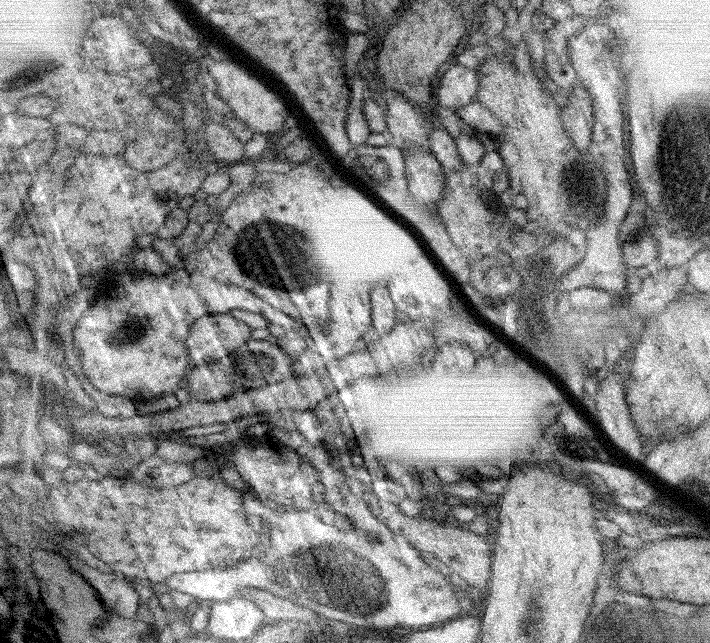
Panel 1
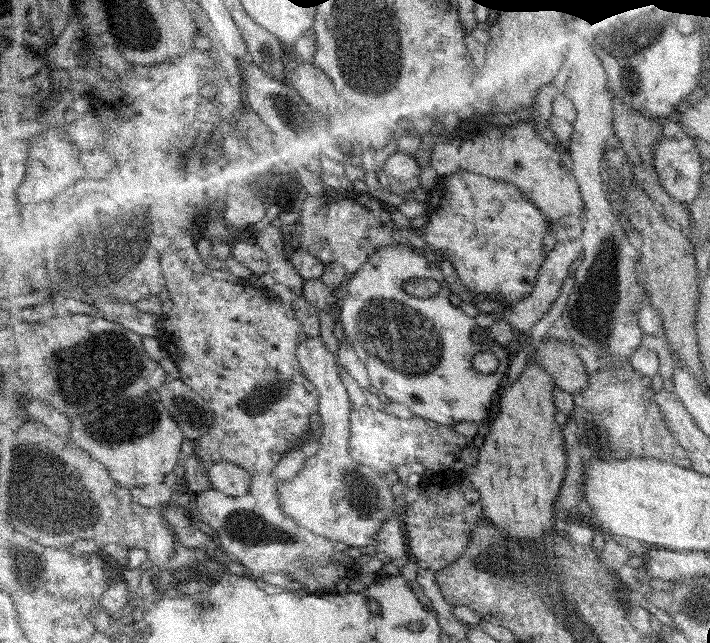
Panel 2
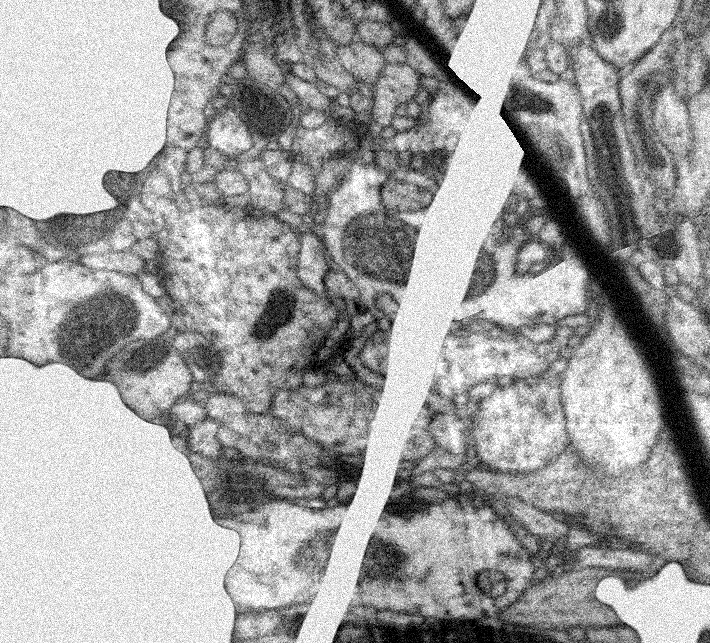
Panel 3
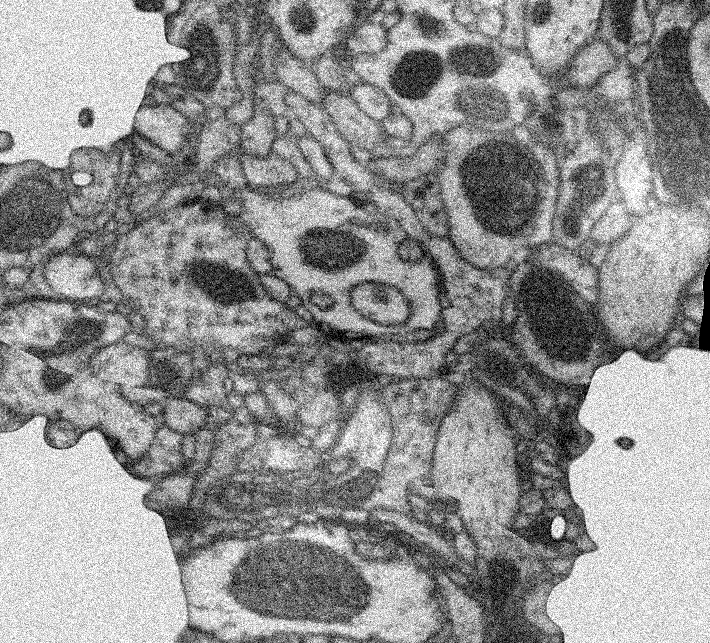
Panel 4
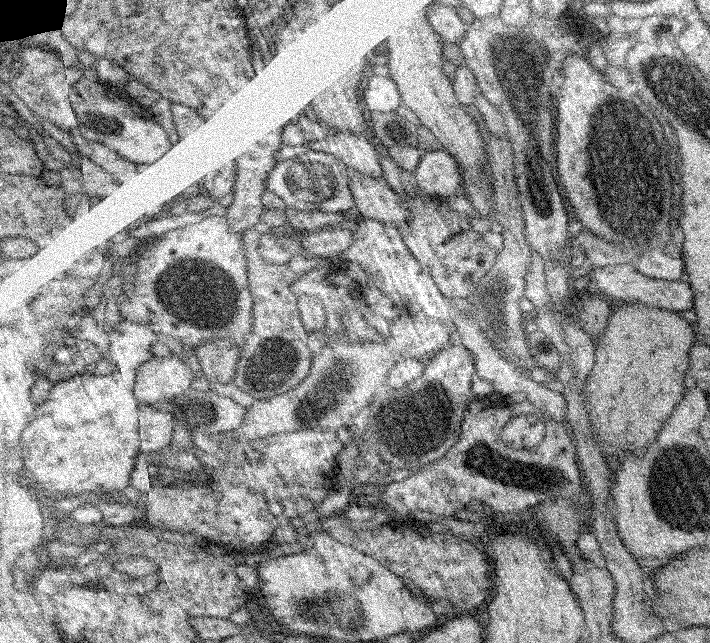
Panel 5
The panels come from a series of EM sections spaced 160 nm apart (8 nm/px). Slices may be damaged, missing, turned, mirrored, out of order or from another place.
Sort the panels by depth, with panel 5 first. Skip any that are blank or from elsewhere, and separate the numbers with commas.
5, 1, 4, 3, 2

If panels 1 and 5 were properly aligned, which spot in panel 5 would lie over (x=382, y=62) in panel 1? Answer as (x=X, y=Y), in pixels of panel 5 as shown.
(x=275, y=34)

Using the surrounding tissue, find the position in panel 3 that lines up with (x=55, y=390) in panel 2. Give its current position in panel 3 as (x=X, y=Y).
(x=60, y=338)

